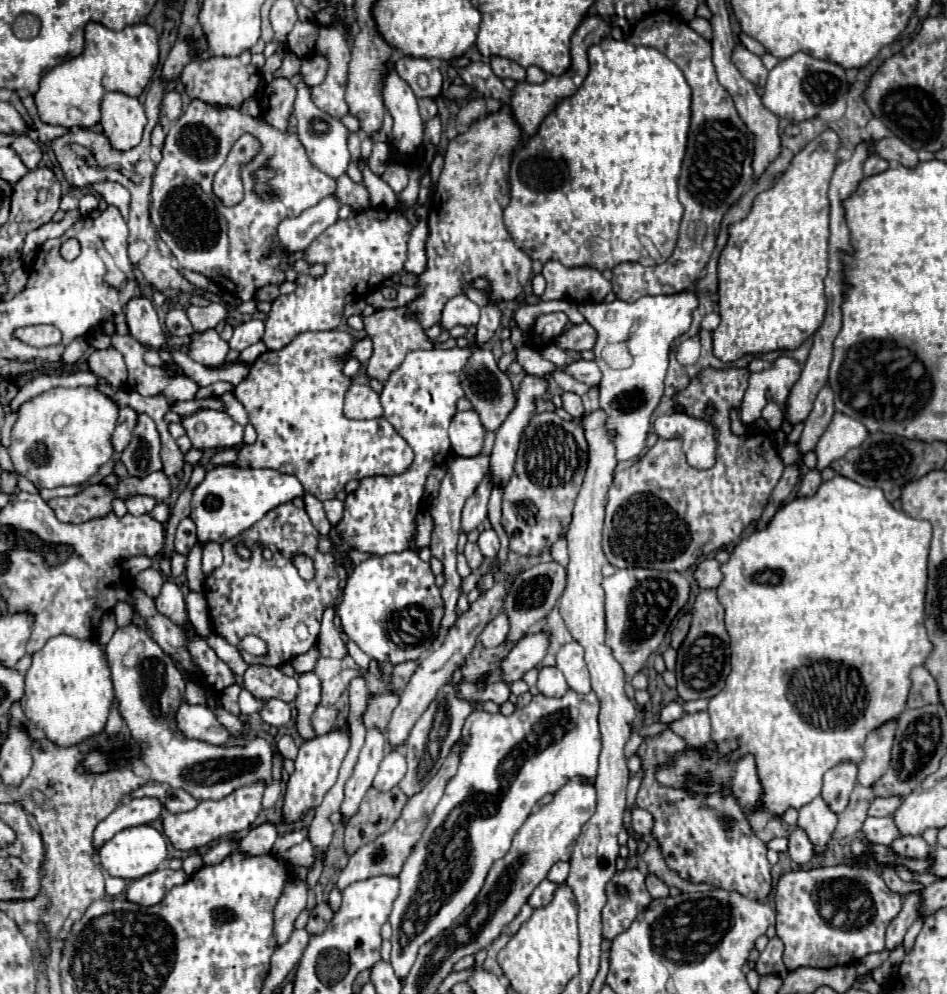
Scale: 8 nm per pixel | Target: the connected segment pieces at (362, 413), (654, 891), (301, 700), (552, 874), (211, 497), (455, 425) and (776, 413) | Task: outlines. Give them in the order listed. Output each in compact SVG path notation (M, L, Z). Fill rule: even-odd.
M350 384L344 396L344 414L356 420L368 420L382 416L378 394L364 384Z
M656 874L646 876L646 886L648 886L648 892L652 894L652 898L666 898L668 896L668 886Z
M312 672L300 674L296 678L298 678L298 686L300 686L300 692L294 700L296 730L298 730L300 738L312 740L312 738L316 738L316 732L312 728L312 714L314 714L316 706L320 704L320 680Z
M556 862L548 872L548 880L554 884L564 884L564 880L568 878L568 868L568 862Z
M234 464L228 466L214 466L206 472L206 478L200 486L196 486L190 502L190 518L198 526L198 540L200 544L218 542L224 544L226 540L236 538L244 530L252 528L268 510L276 508L278 504L290 502L304 494L302 484L296 476L282 474L278 470L254 470L254 468L240 468Z
M474 410L458 412L452 418L450 424L450 442L456 456L462 458L474 458L482 452L484 446L484 426L480 422L480 416Z
M774 402L768 404L762 410L761 415L768 423L772 431L778 430L784 418L783 410Z

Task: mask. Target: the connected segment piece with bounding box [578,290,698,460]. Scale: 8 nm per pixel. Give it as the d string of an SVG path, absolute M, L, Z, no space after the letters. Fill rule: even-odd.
M684 290L670 296L642 296L636 302L614 300L610 304L586 302L578 304L584 318L596 328L598 342L594 348L596 364L602 370L600 382L600 408L610 416L608 428L616 430L616 450L618 460L632 460L644 450L646 434L650 430L650 416L658 406L664 392L664 376L668 370L672 342L686 334L692 322L692 312L698 308L698 294ZM608 344L624 344L632 358L628 368L612 368L602 360L602 350Z

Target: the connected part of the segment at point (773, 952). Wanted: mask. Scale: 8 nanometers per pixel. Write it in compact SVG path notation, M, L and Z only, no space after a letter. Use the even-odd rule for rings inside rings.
M772 938L766 946L764 952L760 952L760 958L754 966L754 970L758 972L758 976L780 976L786 978L786 966L782 962L782 952L784 952L784 944L780 942L780 938Z

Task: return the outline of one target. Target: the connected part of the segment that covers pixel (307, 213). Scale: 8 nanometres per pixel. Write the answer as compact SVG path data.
M334 194L320 200L316 206L304 210L296 218L284 218L278 224L276 242L282 252L300 252L304 250L320 232L338 220L340 202Z

